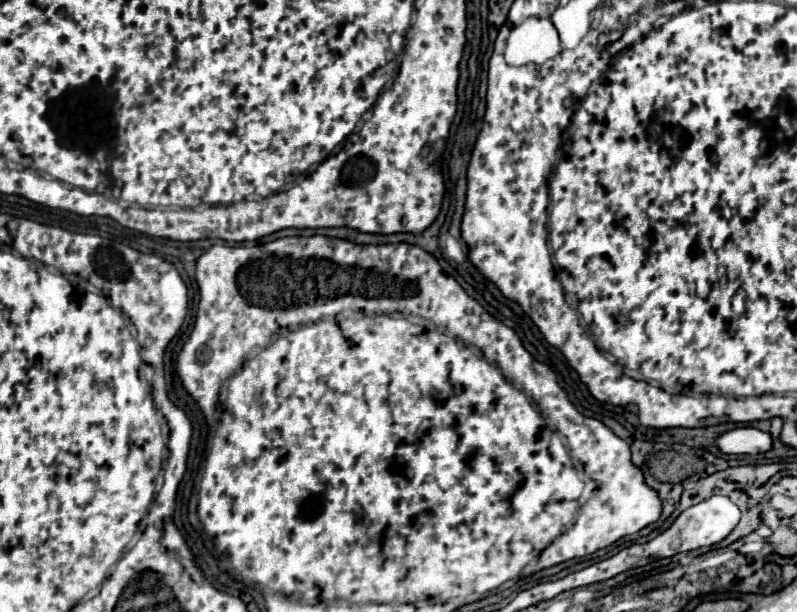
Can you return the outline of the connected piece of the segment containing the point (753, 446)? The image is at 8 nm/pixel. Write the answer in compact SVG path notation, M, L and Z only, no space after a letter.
M752 426L734 428L716 440L724 454L762 454L772 448L772 436Z

